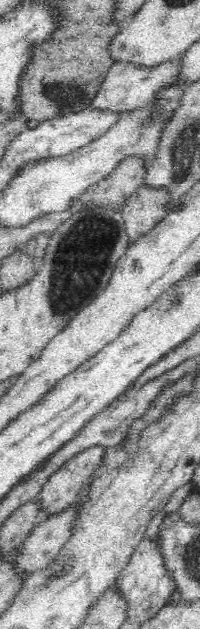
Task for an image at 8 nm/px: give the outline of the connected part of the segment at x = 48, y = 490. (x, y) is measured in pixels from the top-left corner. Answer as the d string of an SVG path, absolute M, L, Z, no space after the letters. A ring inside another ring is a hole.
M94 446L79 452L48 478L36 500L42 518L74 506L81 486L100 464L104 449Z

